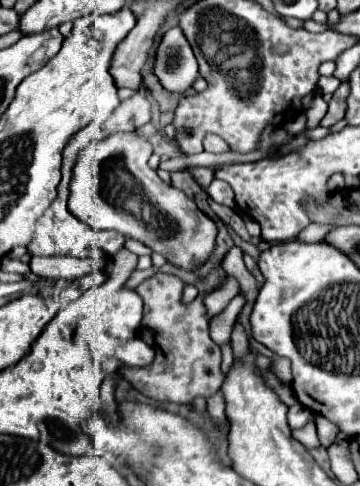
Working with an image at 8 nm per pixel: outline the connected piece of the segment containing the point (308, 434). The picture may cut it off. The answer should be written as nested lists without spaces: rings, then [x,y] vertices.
[[[316,415],[310,417],[310,421],[302,427],[294,431],[294,439],[298,439],[304,447],[320,447],[320,441],[316,437]]]

